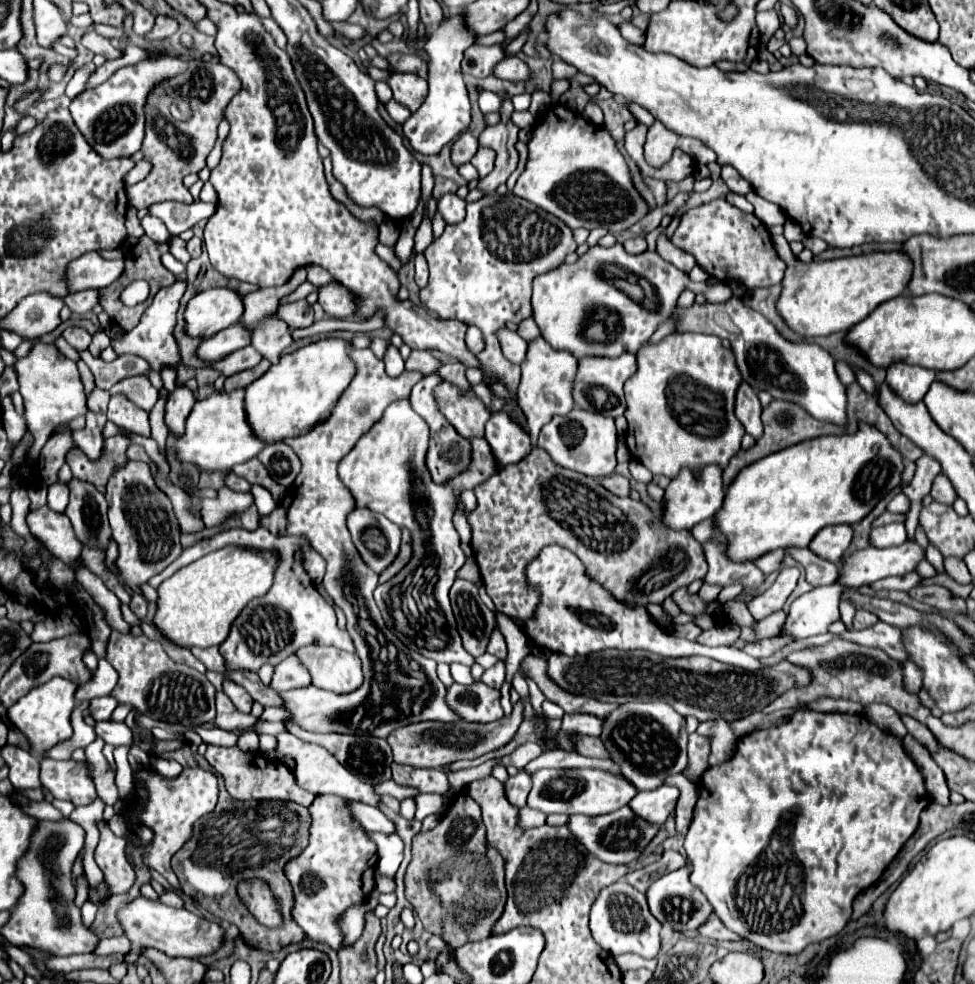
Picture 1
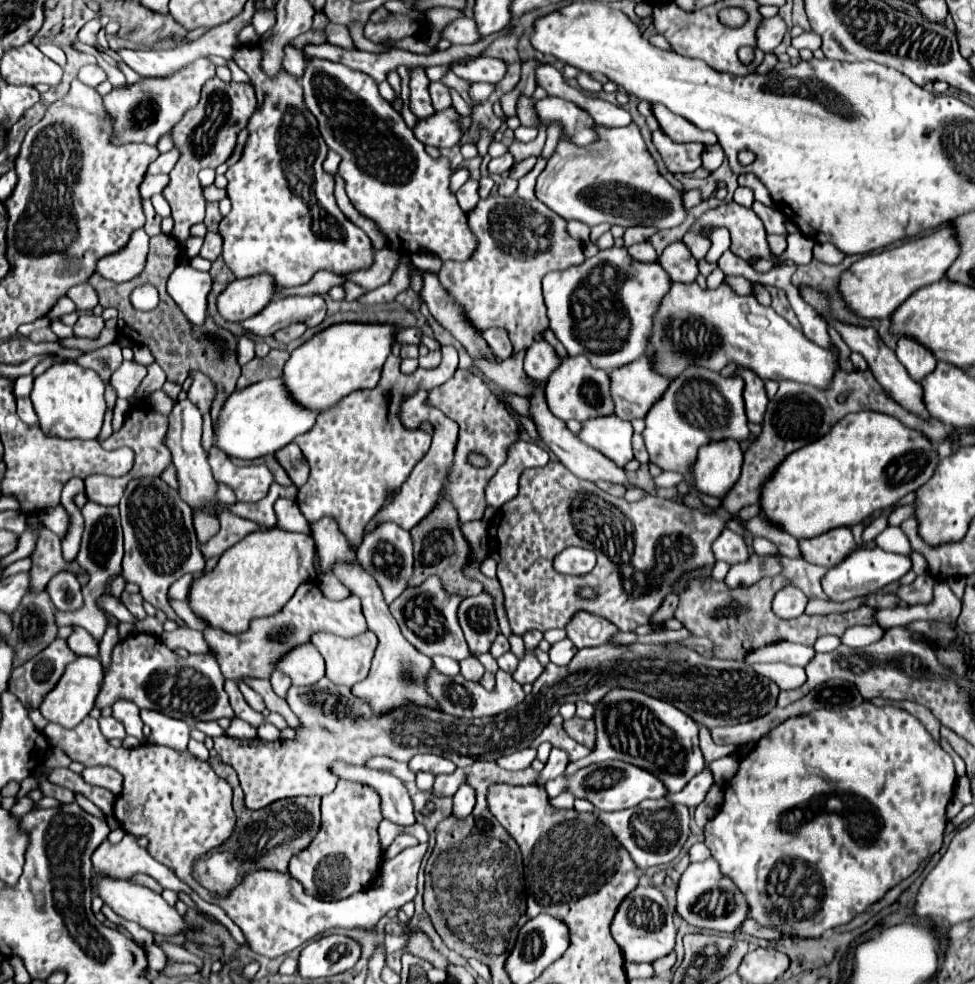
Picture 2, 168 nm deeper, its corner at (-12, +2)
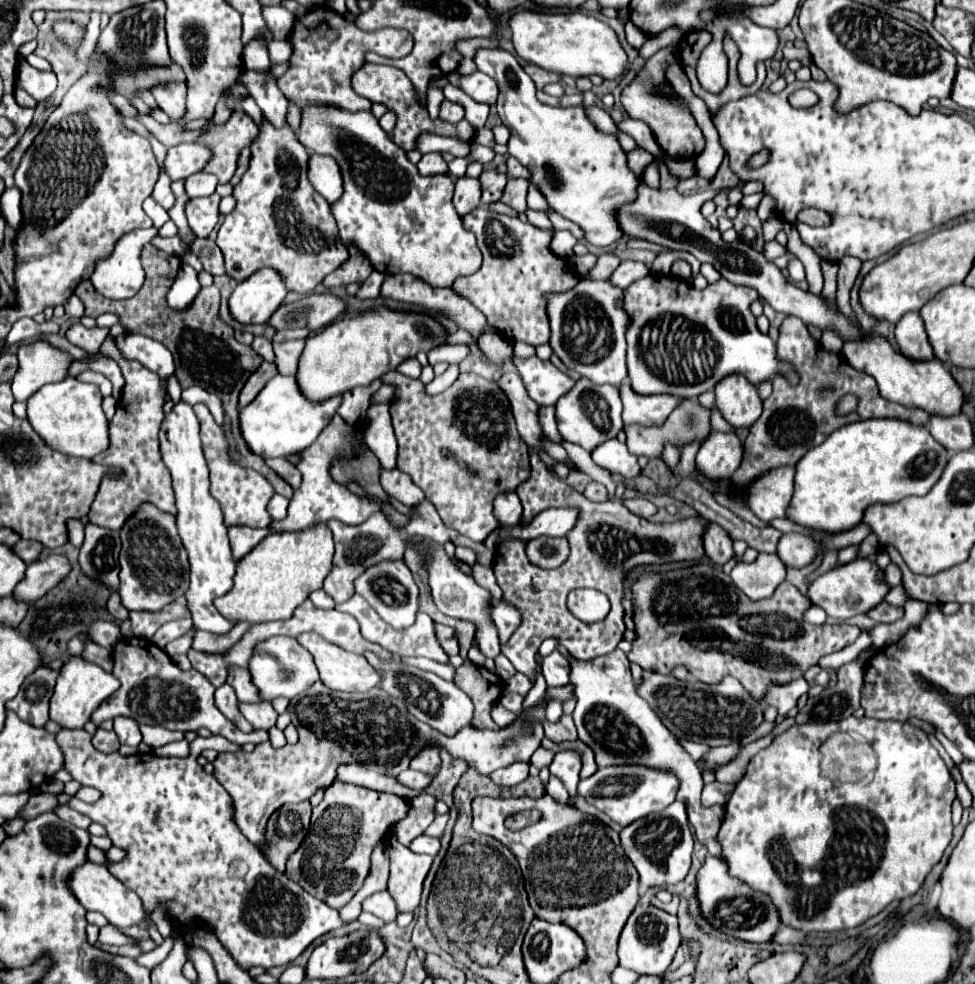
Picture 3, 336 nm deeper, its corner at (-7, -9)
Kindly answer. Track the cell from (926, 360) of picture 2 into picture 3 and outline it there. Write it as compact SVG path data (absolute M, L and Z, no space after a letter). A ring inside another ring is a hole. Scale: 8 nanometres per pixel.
M907 313L901 317L901 321L895 327L895 339L901 355L905 355L907 359L929 361L931 357L935 357L919 313Z

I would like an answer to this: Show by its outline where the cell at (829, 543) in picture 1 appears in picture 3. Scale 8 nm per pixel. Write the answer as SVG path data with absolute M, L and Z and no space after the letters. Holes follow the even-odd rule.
M785 533L779 539L777 555L787 567L801 569L801 567L813 563L815 557L823 553L823 551L817 551L817 547L821 547L821 543L817 543L817 539L813 539L811 535Z

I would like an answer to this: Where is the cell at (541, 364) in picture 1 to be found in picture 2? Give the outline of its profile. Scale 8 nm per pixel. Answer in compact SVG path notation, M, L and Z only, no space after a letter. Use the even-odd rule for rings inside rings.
M568 356L562 360L562 368L550 376L546 384L546 402L550 412L558 416L560 420L578 420L586 422L590 418L598 416L610 416L614 414L614 400L610 396L610 378L604 370L594 368L586 356Z

